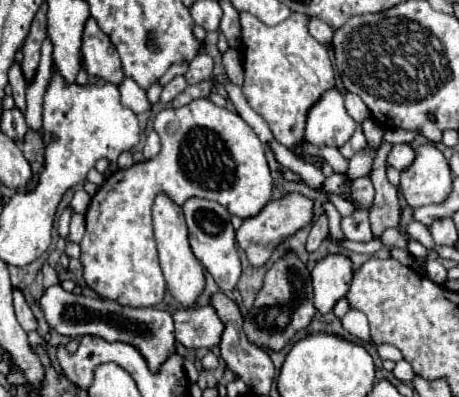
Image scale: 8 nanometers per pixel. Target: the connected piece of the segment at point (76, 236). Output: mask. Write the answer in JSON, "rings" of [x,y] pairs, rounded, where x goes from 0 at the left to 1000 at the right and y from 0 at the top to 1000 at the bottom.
{"rings":[[[161,539],[161,544],[157,544],[157,559],[153,559],[148,605],[174,610],[179,594],[183,594],[183,544],[179,544],[179,539]]]}

